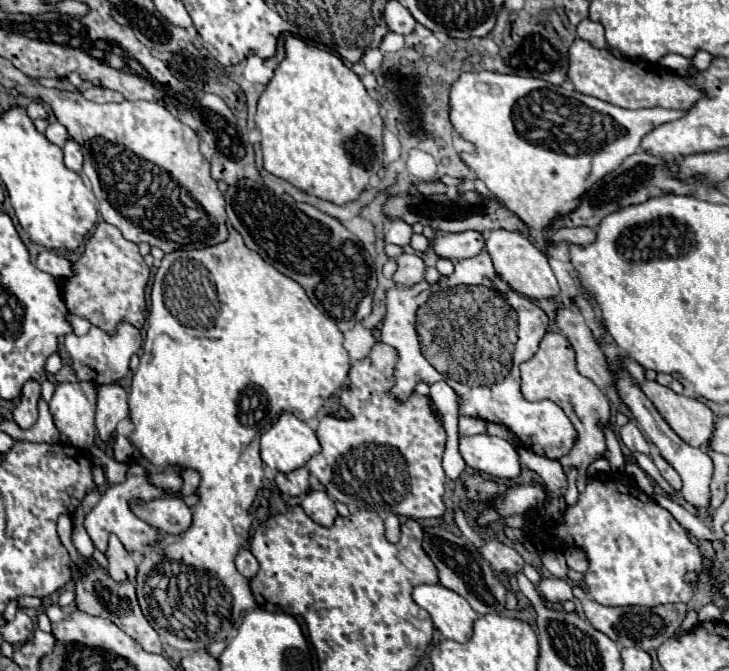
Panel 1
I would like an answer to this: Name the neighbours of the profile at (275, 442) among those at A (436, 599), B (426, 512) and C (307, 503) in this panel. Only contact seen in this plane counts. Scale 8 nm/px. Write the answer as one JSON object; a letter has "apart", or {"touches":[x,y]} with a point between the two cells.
{"A":"apart","B":{"touches":[318,442]},"C":"apart"}

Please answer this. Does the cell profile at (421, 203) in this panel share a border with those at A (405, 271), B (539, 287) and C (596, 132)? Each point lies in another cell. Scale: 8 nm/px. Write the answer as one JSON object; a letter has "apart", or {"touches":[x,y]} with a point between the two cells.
{"A":"apart","B":{"touches":[507,229]},"C":{"touches":[511,211]}}

